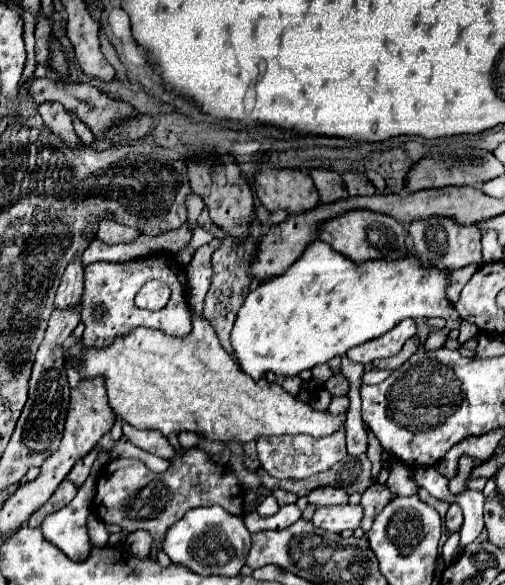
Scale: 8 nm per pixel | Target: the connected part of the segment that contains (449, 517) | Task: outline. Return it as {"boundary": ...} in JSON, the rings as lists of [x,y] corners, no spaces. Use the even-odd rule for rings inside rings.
{"boundary":[[[456,502],[450,504],[450,508],[448,508],[444,520],[446,520],[448,532],[458,532],[460,526],[462,526],[462,508],[460,508]]]}

